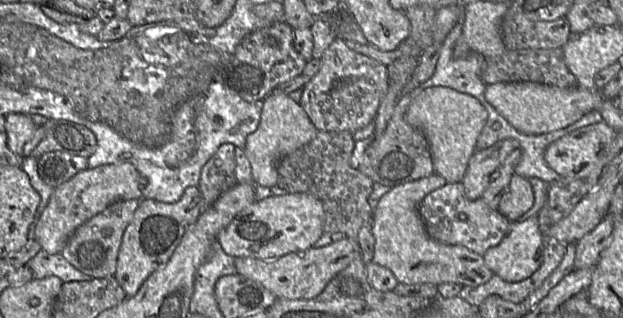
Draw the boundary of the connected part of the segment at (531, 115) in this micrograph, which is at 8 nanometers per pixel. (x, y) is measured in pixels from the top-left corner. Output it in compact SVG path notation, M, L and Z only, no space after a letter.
M500 82L487 85L486 100L519 132L540 135L572 125L604 100L601 90L589 90L577 85L573 88L534 82Z

